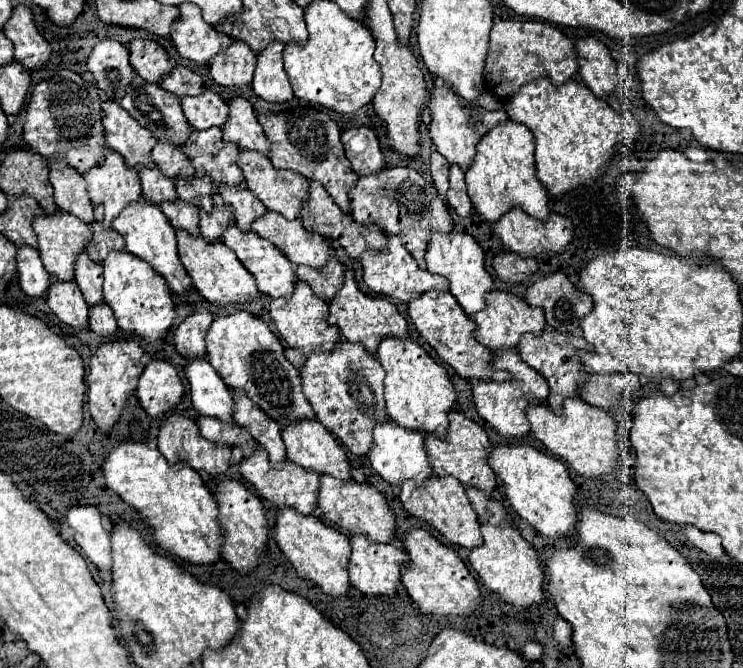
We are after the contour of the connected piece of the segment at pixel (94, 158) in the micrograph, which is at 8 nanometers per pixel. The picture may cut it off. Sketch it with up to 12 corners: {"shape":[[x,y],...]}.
{"shape":[[71,70],[35,84],[23,138],[81,174],[103,162],[99,90]]}

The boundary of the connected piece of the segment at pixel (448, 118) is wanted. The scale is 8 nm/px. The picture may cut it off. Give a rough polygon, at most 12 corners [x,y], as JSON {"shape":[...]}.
{"shape":[[435,80],[429,136],[449,164],[471,166],[475,144],[507,120]]}

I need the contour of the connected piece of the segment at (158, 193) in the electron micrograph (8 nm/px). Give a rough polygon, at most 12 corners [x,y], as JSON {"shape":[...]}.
{"shape":[[137,166],[143,196],[155,204],[175,200],[173,180],[157,166]]}

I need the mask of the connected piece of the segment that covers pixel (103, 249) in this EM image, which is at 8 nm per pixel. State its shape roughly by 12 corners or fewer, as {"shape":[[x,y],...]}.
{"shape":[[95,206],[87,254],[103,262],[109,250],[125,250],[123,236],[103,226]]}

